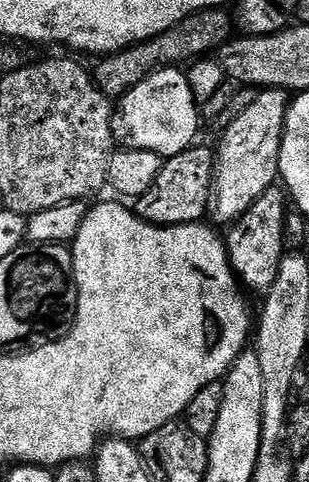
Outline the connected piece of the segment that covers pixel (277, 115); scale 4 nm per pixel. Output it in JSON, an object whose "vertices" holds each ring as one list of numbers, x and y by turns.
{"vertices":[[277,89,258,91,252,106,240,113,232,125,222,132,222,144,216,147,214,165,214,189,212,192,212,215,225,225,233,225,269,187,279,182,278,158,282,134,286,124,286,110,292,102,287,92]]}

